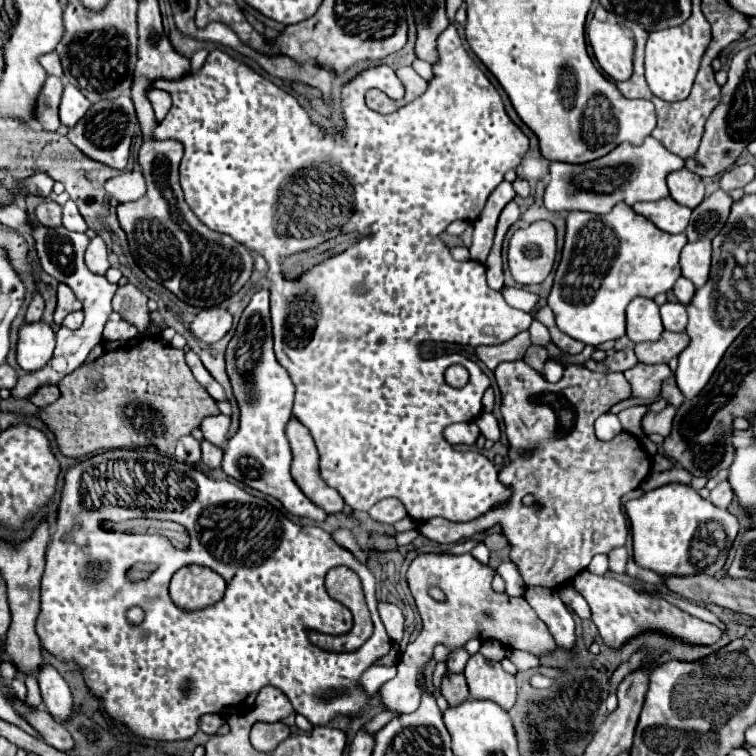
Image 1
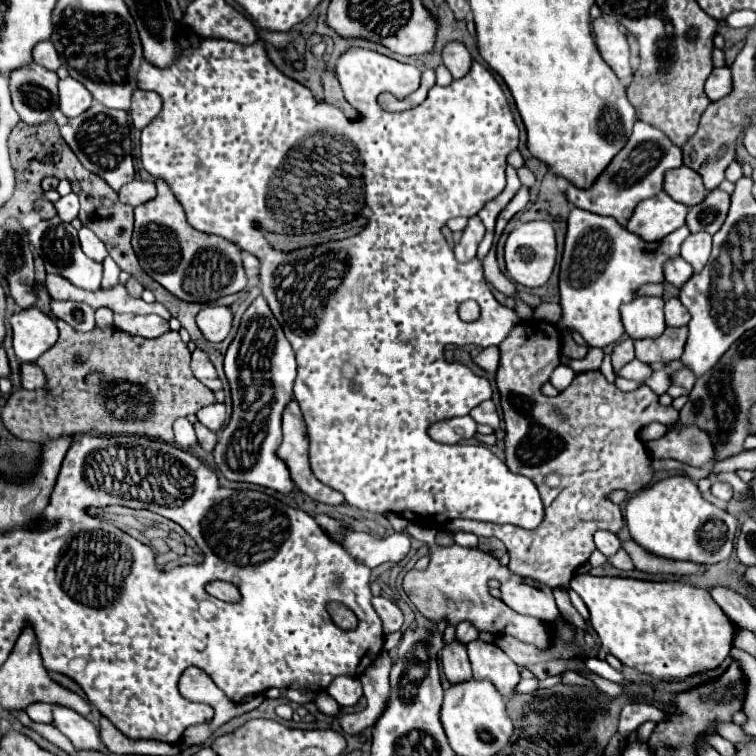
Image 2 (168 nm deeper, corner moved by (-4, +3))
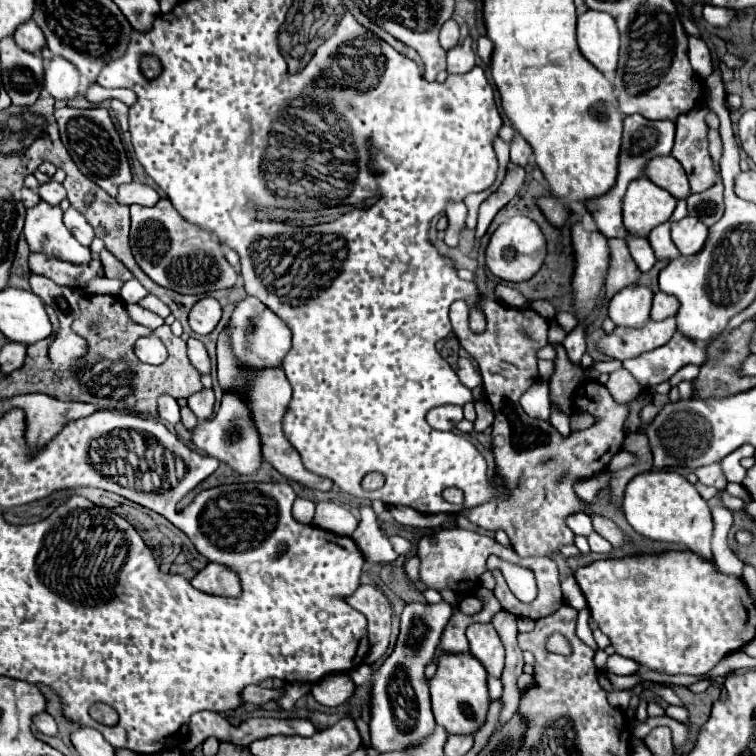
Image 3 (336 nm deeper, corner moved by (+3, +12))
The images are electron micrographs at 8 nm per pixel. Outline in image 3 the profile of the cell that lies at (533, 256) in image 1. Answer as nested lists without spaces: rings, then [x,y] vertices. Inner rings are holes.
[[[513,216],[505,220],[491,236],[487,246],[487,266],[489,270],[509,282],[525,282],[533,278],[539,268],[543,266],[543,260],[547,256],[545,236],[539,228],[539,224],[527,216]]]

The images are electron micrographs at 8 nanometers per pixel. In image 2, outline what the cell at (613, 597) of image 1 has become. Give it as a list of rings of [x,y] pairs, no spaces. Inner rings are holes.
[[[576,575],[570,581],[570,587],[582,597],[590,609],[590,623],[598,633],[602,645],[618,657],[626,667],[634,667],[640,673],[652,675],[656,681],[682,681],[692,675],[712,671],[722,665],[728,657],[736,623],[720,609],[712,599],[710,591],[694,587],[686,581],[642,581],[632,577],[592,577]]]

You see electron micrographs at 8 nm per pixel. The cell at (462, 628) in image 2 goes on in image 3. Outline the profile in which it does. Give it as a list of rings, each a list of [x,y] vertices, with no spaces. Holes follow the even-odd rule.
[[[477,596],[463,598],[463,600],[459,602],[459,610],[461,610],[461,612],[465,612],[467,616],[471,616],[471,614],[477,614],[477,612],[481,610],[481,600],[479,600]]]

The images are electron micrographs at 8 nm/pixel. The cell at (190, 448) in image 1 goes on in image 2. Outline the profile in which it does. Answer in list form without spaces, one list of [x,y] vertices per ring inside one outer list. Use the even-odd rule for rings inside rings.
[[[180,417],[174,421],[174,437],[176,437],[176,445],[182,449],[188,449],[196,443],[194,427],[186,417]]]

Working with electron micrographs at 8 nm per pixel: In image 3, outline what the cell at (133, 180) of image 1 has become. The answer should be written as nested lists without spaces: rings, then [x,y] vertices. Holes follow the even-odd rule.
[[[129,182],[129,184],[121,184],[119,194],[117,194],[117,202],[121,204],[141,204],[141,206],[153,206],[159,200],[159,194],[141,182]]]

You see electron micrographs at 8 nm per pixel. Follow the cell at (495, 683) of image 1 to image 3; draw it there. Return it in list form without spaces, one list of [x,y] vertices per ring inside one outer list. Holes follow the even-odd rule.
[[[471,624],[467,628],[467,640],[471,654],[485,666],[487,674],[501,678],[505,664],[505,650],[495,628],[491,624]]]

